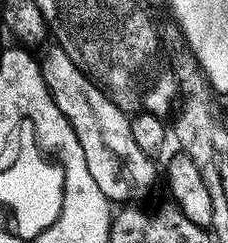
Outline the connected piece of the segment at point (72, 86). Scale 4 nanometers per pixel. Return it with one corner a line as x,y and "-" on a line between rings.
53,45
50,48
45,59
40,60
41,72
55,105
59,105
59,113
69,119
71,129
75,129
75,137
79,137
79,145
83,145
83,157
87,157
87,169
91,169
95,185
103,189
110,201
117,202
118,199
121,205
147,198
153,182
159,179
159,167
143,153
143,149
139,149
139,145
135,145
135,137
131,137
130,116
118,109
78,69
75,61
63,53
61,47

